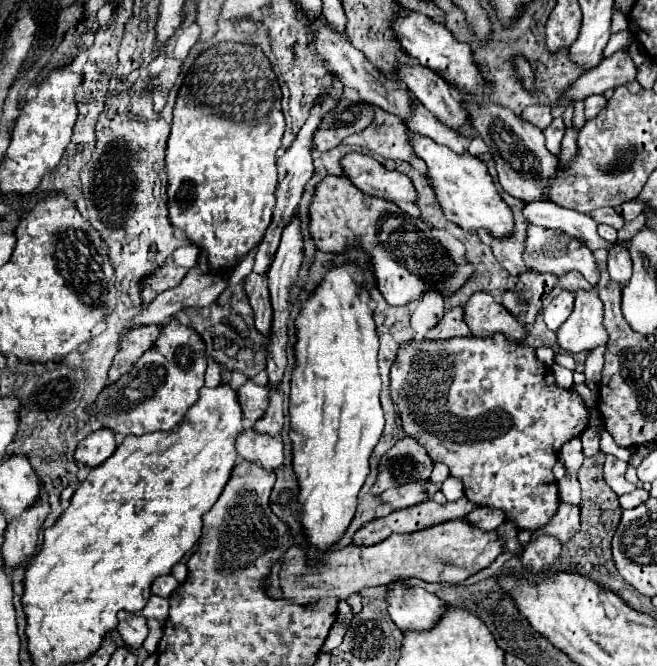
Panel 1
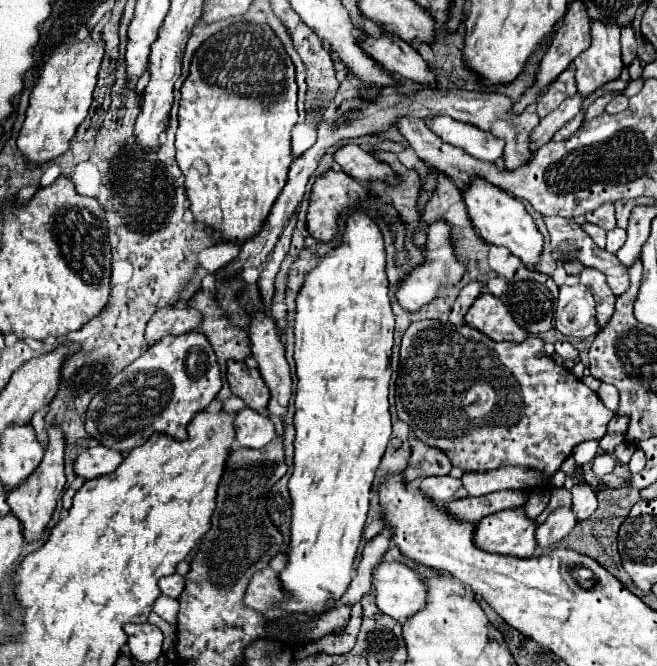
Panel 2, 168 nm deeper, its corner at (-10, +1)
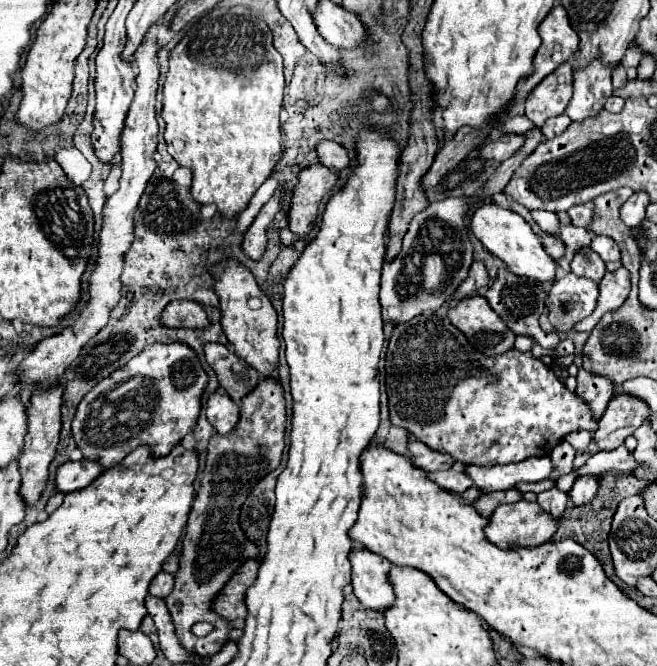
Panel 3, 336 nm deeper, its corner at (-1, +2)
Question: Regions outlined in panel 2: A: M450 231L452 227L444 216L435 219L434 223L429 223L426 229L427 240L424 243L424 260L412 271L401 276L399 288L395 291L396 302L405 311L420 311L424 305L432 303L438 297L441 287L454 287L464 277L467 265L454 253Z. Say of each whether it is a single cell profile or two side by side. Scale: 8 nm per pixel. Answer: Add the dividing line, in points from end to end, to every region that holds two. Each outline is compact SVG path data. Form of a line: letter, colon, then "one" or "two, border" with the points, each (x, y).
A: one

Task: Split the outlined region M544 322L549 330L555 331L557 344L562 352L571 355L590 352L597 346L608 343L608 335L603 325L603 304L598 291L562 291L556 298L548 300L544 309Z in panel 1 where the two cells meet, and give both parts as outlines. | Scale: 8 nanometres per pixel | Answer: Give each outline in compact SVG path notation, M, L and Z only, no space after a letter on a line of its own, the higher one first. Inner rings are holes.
M595 288L575 293L573 312L555 333L561 351L571 355L590 352L608 343L603 325L603 304Z
M562 291L556 298L548 300L544 309L544 322L549 330L557 331L573 312L575 293Z

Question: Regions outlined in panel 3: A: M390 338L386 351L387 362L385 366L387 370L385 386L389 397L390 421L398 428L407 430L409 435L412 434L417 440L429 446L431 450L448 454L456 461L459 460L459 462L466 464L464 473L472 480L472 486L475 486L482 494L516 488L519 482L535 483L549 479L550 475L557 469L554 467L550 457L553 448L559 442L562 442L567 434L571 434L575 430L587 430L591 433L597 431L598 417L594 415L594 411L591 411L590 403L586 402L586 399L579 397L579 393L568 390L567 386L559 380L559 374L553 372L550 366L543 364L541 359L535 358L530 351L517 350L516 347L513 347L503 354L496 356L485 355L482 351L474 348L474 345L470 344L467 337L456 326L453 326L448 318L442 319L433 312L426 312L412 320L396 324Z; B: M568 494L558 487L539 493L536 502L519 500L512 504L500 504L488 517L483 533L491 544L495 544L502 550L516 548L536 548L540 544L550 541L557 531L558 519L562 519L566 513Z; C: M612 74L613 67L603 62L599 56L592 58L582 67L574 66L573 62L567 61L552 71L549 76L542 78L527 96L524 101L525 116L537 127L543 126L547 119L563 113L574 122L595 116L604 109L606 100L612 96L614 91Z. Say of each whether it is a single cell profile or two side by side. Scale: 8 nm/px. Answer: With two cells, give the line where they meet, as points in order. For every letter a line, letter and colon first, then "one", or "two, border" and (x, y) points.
A: two, border (549, 455), (529, 456), (516, 462), (488, 466), (474, 464), (466, 466)
B: two, border (536, 503), (547, 512), (557, 519)
C: two, border (573, 65), (571, 69), (572, 94), (564, 109), (565, 112)

